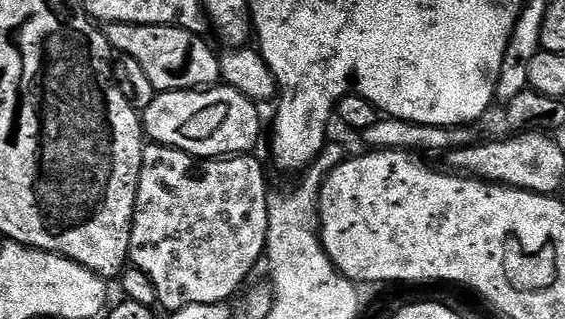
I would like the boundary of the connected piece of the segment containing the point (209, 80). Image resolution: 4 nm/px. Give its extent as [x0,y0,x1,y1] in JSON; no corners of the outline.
[105,23,220,92]

